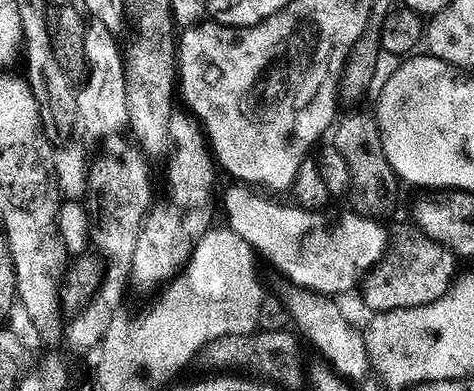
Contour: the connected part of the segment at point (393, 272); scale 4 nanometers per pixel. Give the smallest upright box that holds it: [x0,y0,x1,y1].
[364,223,457,313]

